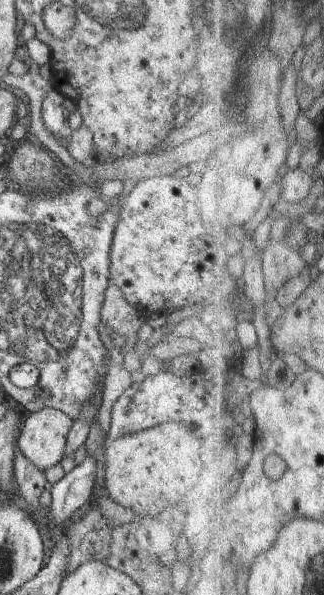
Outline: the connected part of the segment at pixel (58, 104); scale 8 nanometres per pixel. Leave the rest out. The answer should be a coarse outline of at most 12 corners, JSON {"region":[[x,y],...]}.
{"region":[[53,89],[42,100],[42,118],[55,137],[69,139],[72,129],[64,95]]}

